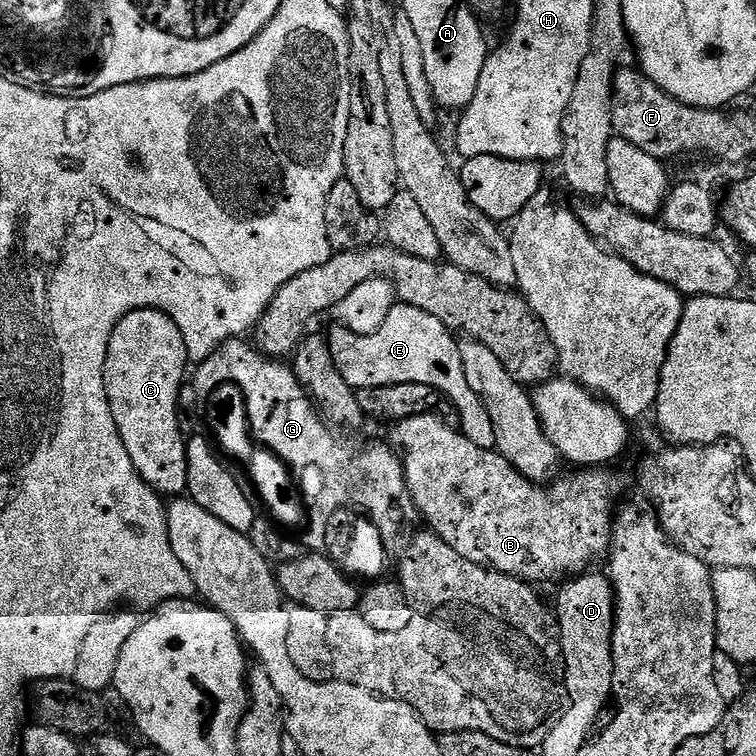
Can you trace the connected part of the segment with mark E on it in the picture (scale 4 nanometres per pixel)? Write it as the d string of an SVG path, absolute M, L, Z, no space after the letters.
M398 302L374 334L355 336L350 329L336 326L332 333L327 333L326 339L334 366L338 366L342 378L346 378L351 388L410 382L434 386L434 390L438 390L447 403L449 400L451 407L460 415L459 431L470 438L474 446L495 449L494 422L490 422L490 414L486 414L482 398L474 394L474 390L470 390L470 382L466 382L457 337L445 324L438 322L438 318L426 314L426 310Z

